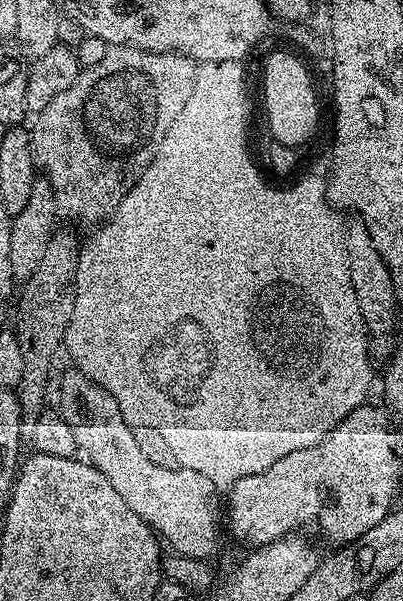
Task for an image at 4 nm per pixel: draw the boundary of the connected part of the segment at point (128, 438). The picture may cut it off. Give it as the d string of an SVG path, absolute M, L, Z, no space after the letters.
M70 368L62 378L60 382L60 404L58 403L58 411L63 414L63 417L66 418L66 422L70 425L70 430L74 433L74 438L77 447L86 453L85 457L89 460L89 463L95 465L96 468L102 471L102 474L109 478L111 486L114 487L114 490L117 491L126 503L129 504L130 510L134 511L134 514L138 514L143 521L147 522L150 525L154 532L167 544L167 542L172 546L170 547L175 553L180 554L186 557L196 557L209 559L217 546L218 540L220 538L220 520L222 524L222 500L218 498L218 492L220 492L219 485L215 484L214 481L206 477L206 474L201 474L198 470L190 470L189 468L175 467L168 468L164 466L157 466L154 462L149 461L147 457L144 457L142 450L139 449L138 442L134 439L133 428L130 424L126 423L125 419L122 418L121 410L118 409L118 402L114 401L113 396L106 391L100 384L96 384L93 380L89 379L84 372L81 372L79 369Z

